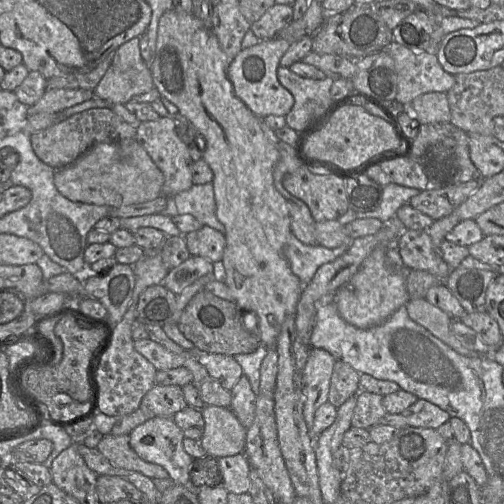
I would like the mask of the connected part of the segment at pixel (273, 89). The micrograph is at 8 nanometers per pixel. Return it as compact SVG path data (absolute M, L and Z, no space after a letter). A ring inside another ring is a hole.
M278 37L261 40L255 46L242 49L228 66L227 76L235 95L259 118L269 115L285 117L293 108L293 95L280 84L277 77L280 60L291 45Z

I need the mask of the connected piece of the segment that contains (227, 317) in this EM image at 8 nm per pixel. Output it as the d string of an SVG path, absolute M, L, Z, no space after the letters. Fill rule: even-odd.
M207 290L200 291L191 299L177 325L181 333L200 353L233 357L238 354L252 353L261 345L256 315L248 311L242 312L234 301L219 298ZM243 314L247 314L246 321Z

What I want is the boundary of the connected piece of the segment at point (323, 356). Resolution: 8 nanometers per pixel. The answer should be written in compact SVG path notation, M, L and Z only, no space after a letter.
M310 348L307 362L301 376L301 390L304 397L303 417L311 431L316 410L328 402L330 379L336 359L327 351Z

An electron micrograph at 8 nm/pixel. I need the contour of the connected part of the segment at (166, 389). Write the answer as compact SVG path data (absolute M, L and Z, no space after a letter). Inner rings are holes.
M176 385L152 387L143 397L140 410L156 417L173 417L187 407L182 387Z

